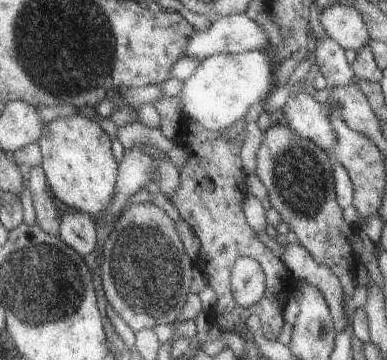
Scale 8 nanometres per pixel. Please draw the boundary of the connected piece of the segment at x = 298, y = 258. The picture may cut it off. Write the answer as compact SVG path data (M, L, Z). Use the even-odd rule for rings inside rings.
M298 244L281 246L280 259L295 280L304 280L307 284L315 286L323 300L327 303L333 326L336 332L341 332L349 322L343 309L344 296L337 276L325 265L315 264L307 254L307 250Z

